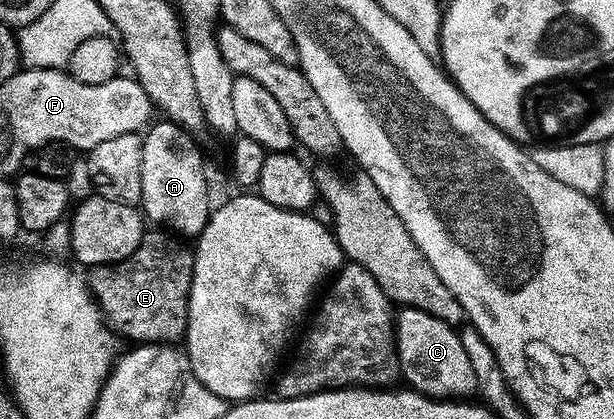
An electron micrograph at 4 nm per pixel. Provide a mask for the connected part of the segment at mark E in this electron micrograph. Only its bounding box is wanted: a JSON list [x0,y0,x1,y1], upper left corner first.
[88,228,194,344]

